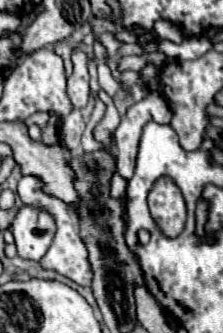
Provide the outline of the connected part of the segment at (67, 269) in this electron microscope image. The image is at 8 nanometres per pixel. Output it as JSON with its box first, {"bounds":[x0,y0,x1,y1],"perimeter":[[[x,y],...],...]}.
{"bounds":[18,176,92,286],"perimeter":[[[22,176],[20,182],[18,182],[18,186],[32,186],[32,202],[34,202],[36,206],[46,206],[46,208],[52,212],[52,216],[56,218],[58,232],[56,232],[54,242],[52,242],[52,246],[48,248],[46,256],[40,260],[42,266],[44,266],[44,268],[50,268],[50,270],[56,270],[56,272],[68,276],[70,280],[74,280],[74,282],[78,282],[78,284],[82,284],[82,286],[90,286],[90,284],[92,284],[92,270],[90,270],[90,262],[88,262],[88,252],[86,252],[86,246],[84,246],[84,242],[80,240],[78,232],[76,232],[76,224],[74,224],[74,218],[72,218],[66,202],[62,202],[62,200],[58,200],[58,198],[52,198],[48,192],[44,192],[42,180],[38,180],[38,176]]]}

